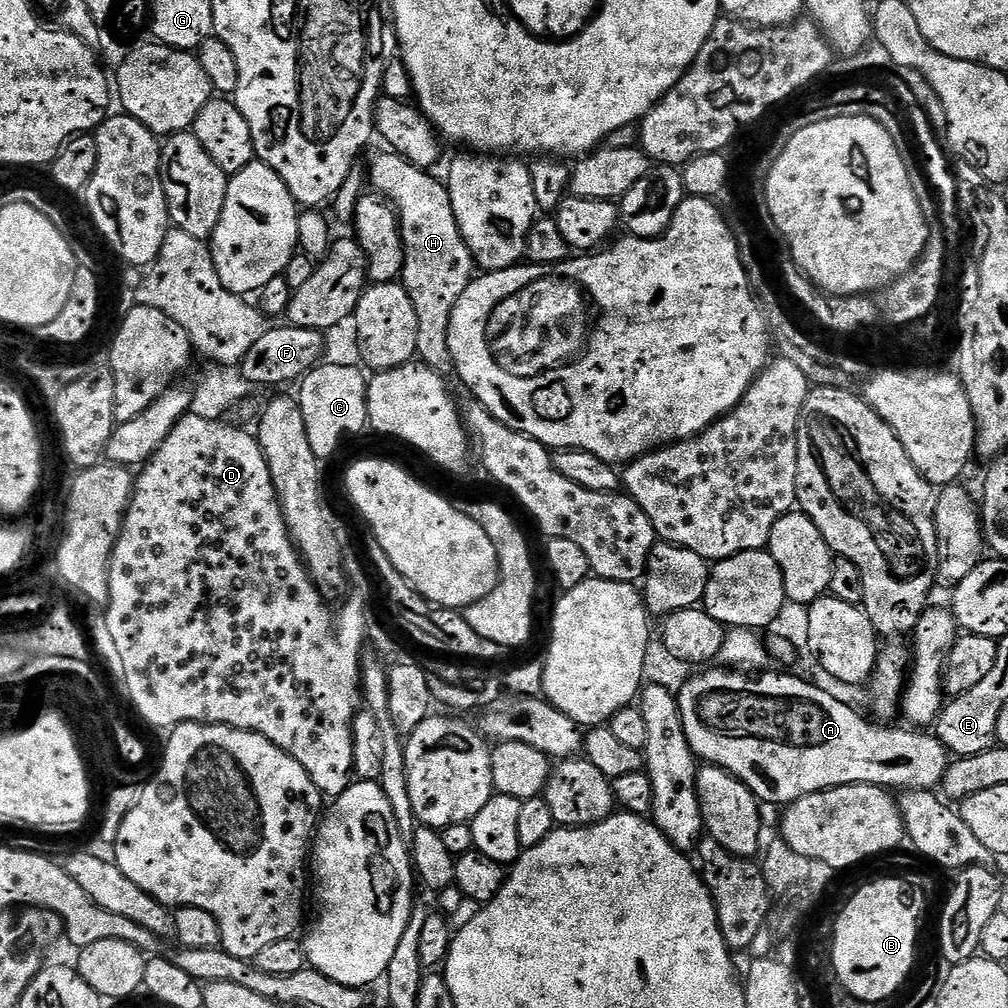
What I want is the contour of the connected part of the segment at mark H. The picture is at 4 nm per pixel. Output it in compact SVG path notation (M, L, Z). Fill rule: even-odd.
M384 150L381 156L374 157L372 169L366 172L371 187L392 203L396 217L400 219L404 265L399 283L404 285L406 294L410 294L414 314L418 314L416 356L435 372L444 374L452 368L448 349L448 315L474 278L474 261L458 230L454 206L450 206L448 185L443 179L435 180L432 175L431 171L414 166L391 150Z

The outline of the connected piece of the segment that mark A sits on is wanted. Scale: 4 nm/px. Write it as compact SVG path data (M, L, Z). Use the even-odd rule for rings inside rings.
M724 666L712 667L697 671L700 673L690 677L681 686L680 692L678 688L686 742L703 763L722 766L765 804L787 806L798 798L847 784L876 784L885 790L932 790L943 781L950 763L950 753L935 735L928 733L927 736L924 733L927 731L892 728L896 726L885 726L871 719L863 720L855 707L830 698L829 694L818 689L803 675L787 676L784 672L773 670L749 674Z

